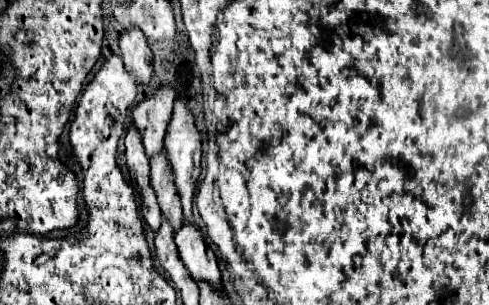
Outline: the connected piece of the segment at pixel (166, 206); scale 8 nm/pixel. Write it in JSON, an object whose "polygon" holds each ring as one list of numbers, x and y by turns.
{"polygon":[[164,151,150,159,150,167,152,167,152,189,156,191,162,215,168,219,168,223,172,225,174,233,178,231,178,227,184,225,184,217,182,217,182,205,180,205,180,197,176,193,174,181,172,181,172,171,170,165,164,157]]}

